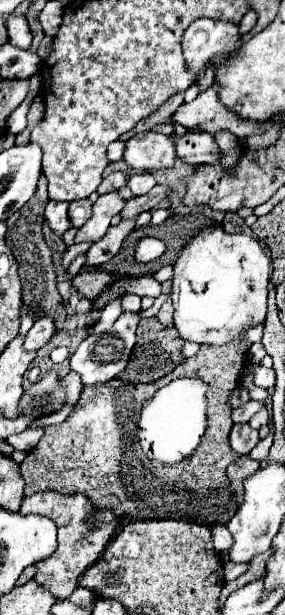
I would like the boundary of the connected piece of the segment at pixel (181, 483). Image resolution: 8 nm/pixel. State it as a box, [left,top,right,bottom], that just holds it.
[23,334,251,528]

